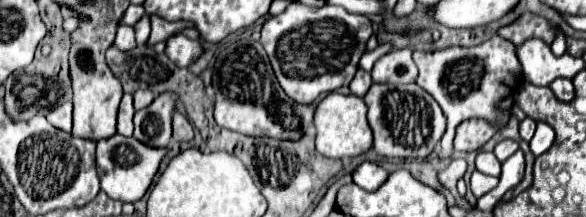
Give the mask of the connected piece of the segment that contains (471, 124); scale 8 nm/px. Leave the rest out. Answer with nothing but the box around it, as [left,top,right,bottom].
[454,118,494,150]

